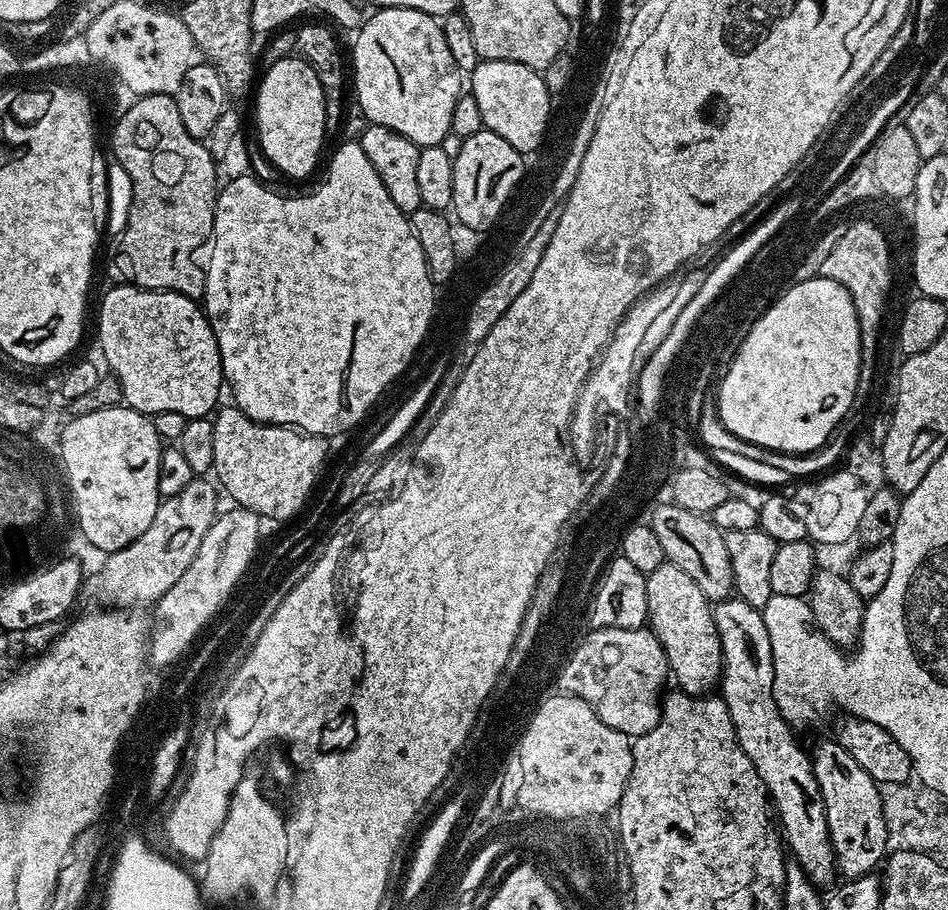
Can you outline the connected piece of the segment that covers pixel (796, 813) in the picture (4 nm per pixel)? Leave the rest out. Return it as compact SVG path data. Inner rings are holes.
M729 598L712 604L712 617L724 663L720 667L718 692L730 710L736 740L746 758L754 762L754 770L758 770L758 778L762 778L766 786L782 829L783 843L791 857L799 862L813 884L825 886L838 876L826 822L826 806L818 778L814 778L812 757L796 745L793 725L782 718L778 702L774 702L774 654L770 650L770 633L766 631L764 613L750 606L750 602Z

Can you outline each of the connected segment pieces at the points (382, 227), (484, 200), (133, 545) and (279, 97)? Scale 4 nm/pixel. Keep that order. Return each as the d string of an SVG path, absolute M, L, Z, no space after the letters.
M345 139L341 143L328 164L328 177L324 185L309 196L279 196L266 185L259 184L252 174L233 175L233 180L217 191L212 239L206 259L206 286L202 297L204 314L218 342L224 379L227 387L232 387L232 396L236 399L233 400L235 407L241 408L251 420L259 424L279 424L282 428L295 428L325 438L350 431L356 424L355 420L367 412L368 404L374 403L376 397L383 394L384 388L391 386L392 380L408 372L404 366L406 354L419 353L424 344L420 339L420 320L428 320L428 285L432 283L432 280L420 280L420 260L424 255L412 229L411 219L405 212L398 210L390 194L386 194L386 186L382 186L378 170L370 166L366 150L362 150L362 146L354 140Z
M487 130L474 134L462 142L462 150L454 160L454 194L451 211L455 219L468 227L488 224L503 204L509 188L517 178L526 175L525 157L506 138Z
M193 478L182 494L161 499L154 522L146 526L146 531L130 542L130 546L111 553L105 559L108 561L93 576L91 573L87 577L86 588L92 591L94 599L128 610L135 609L132 608L135 604L152 606L163 598L174 582L178 582L178 578L182 578L182 574L186 574L190 562L194 562L198 554L198 546L202 546L202 538L206 538L206 530L210 530L218 515L217 489L212 489L204 480L207 479Z
M299 55L284 56L264 72L256 92L258 143L273 169L304 180L316 168L326 139L326 102L318 74Z

